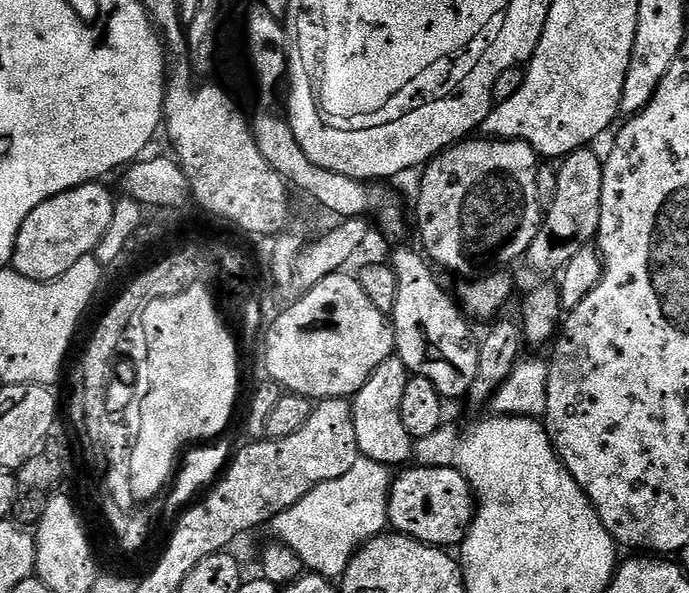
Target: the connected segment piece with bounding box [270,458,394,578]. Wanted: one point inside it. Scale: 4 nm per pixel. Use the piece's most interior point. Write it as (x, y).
(325, 529)

